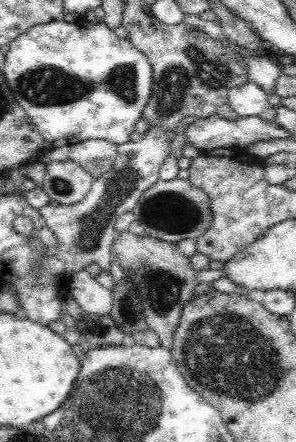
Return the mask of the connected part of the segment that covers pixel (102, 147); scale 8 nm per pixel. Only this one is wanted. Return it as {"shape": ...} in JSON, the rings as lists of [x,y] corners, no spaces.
{"shape":[[[85,140],[70,145],[68,158],[83,167],[93,179],[109,173],[118,155],[117,144],[105,140]]]}

